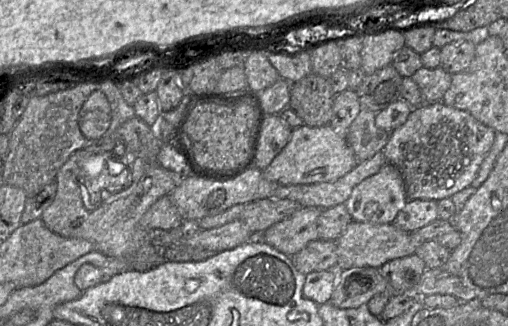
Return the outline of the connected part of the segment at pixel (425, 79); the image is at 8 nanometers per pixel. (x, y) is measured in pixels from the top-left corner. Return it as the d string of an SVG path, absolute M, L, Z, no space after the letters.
M422 66L410 77L418 84L423 103L441 101L452 82L452 74L441 66Z

